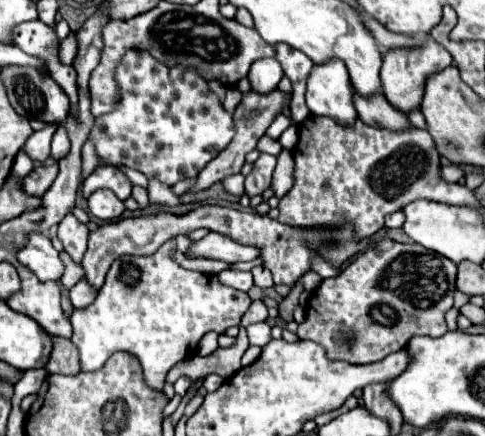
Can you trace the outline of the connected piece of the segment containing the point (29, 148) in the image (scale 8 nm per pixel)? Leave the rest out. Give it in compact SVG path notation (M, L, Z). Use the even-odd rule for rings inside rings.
M48 124L44 130L34 132L26 144L22 146L22 150L30 156L32 162L46 162L50 156L50 140L54 134L54 128L58 128L58 124Z

